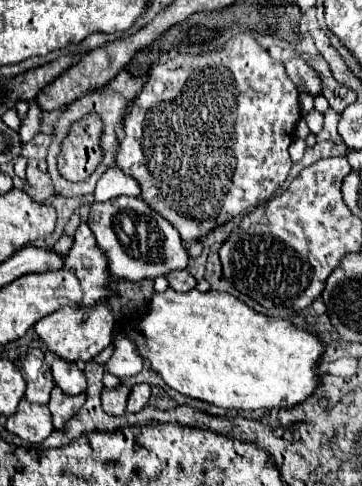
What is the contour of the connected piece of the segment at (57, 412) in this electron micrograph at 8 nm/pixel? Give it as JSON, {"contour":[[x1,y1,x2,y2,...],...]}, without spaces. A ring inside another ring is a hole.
{"contour":[[53,388,51,392,51,400,49,400,49,410,53,414,53,426,55,430,61,430,65,426,65,422,77,414,77,410,85,404,85,394,77,394,77,396,67,396,61,392,61,388]]}

